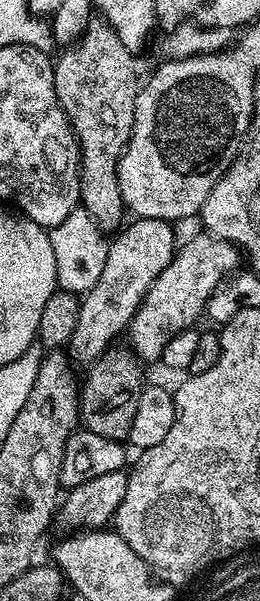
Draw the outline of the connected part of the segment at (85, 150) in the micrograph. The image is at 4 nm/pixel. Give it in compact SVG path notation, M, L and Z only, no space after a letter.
M93 19L74 45L68 45L54 62L57 99L65 111L76 139L79 141L79 200L92 219L103 231L115 231L124 224L125 210L121 199L121 187L117 183L119 160L127 144L135 122L135 104L141 88L141 76L135 70L136 58L117 39L117 31L102 19Z

